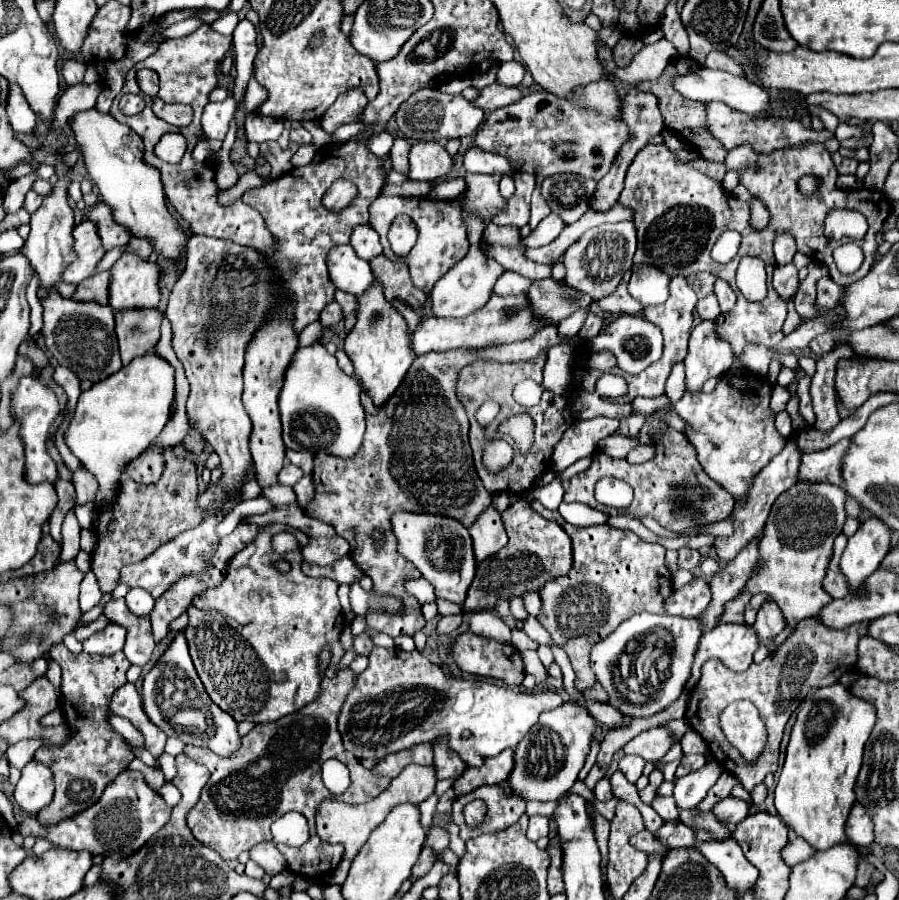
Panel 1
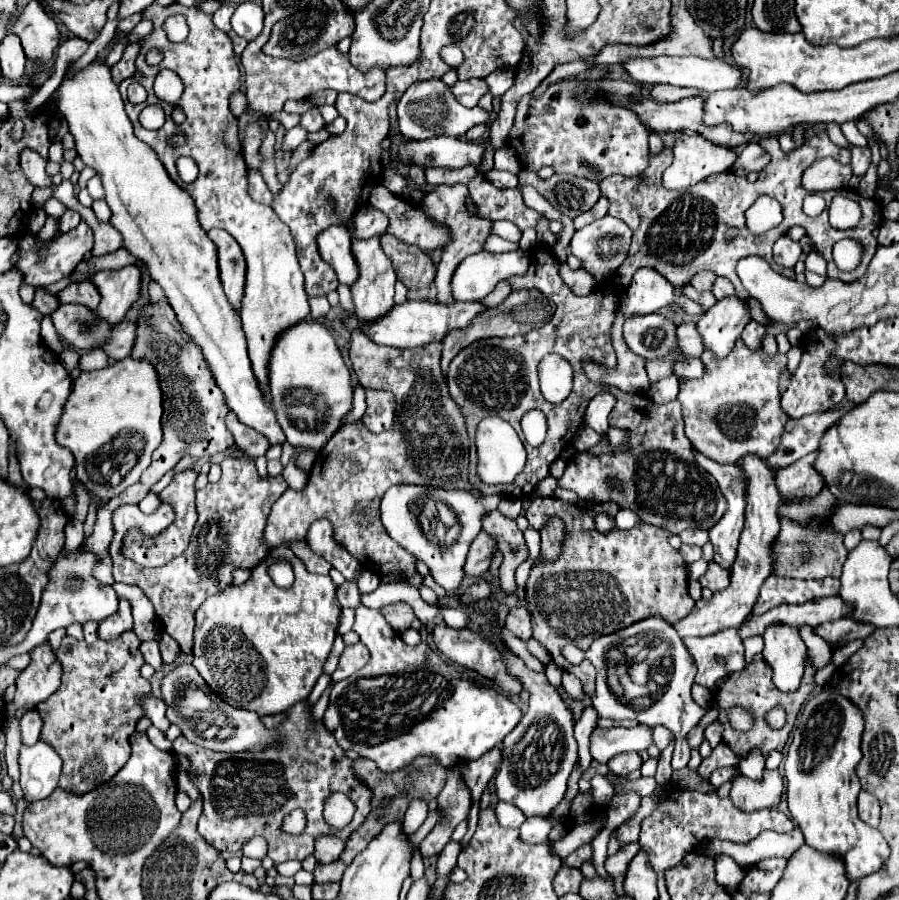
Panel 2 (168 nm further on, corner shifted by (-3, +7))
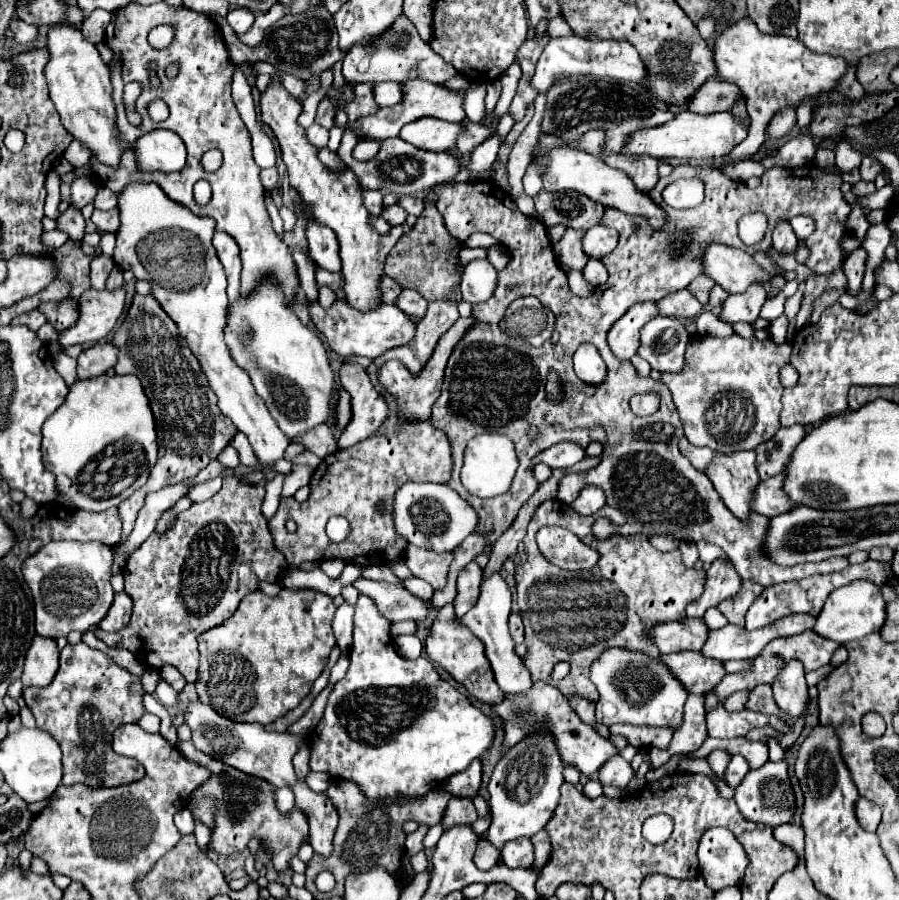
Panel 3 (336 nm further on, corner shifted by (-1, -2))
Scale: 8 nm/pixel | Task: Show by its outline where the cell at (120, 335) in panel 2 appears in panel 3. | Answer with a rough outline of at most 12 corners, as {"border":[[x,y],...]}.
{"border":[[95,343],[77,357],[79,379],[115,367],[119,347]]}

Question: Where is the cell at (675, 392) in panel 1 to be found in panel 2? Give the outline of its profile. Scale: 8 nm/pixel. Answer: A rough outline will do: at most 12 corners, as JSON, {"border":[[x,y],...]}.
{"border":[[697,322],[679,324],[681,348],[685,354],[699,358],[703,354]]}

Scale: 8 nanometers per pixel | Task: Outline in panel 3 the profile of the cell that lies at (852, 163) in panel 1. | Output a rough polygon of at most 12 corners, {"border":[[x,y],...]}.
{"border":[[863,157],[859,173],[863,181],[873,181],[883,171],[875,159]]}

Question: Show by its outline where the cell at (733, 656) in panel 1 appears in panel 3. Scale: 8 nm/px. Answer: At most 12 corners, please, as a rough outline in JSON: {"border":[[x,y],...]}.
{"border":[[697,651],[663,655],[689,693],[707,693],[727,675]]}

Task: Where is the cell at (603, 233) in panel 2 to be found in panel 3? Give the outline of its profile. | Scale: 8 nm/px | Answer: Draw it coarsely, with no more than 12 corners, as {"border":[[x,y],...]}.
{"border":[[601,225],[583,235],[587,257],[603,259],[615,251],[619,233]]}

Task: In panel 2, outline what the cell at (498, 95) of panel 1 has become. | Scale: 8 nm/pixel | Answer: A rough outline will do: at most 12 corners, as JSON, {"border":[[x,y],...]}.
{"border":[[457,80],[451,92],[467,108],[487,94],[485,80]]}

